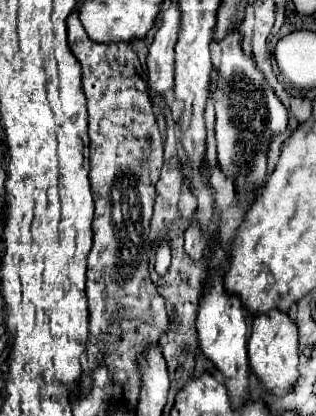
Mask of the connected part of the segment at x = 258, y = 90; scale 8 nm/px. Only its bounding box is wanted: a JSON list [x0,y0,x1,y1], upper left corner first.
[217,32,287,190]

